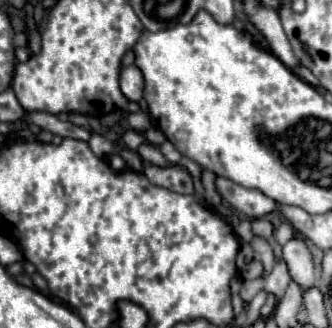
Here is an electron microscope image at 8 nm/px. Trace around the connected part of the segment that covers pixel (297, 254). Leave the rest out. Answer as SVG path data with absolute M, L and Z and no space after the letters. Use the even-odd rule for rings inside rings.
M290 239L282 247L282 259L288 263L290 277L300 283L302 287L312 287L316 283L316 271L312 263L312 255L302 239Z

